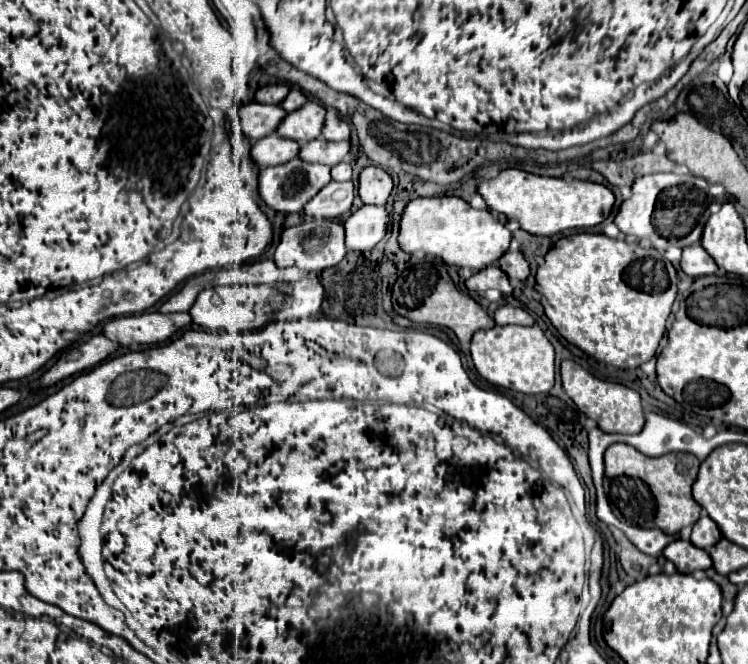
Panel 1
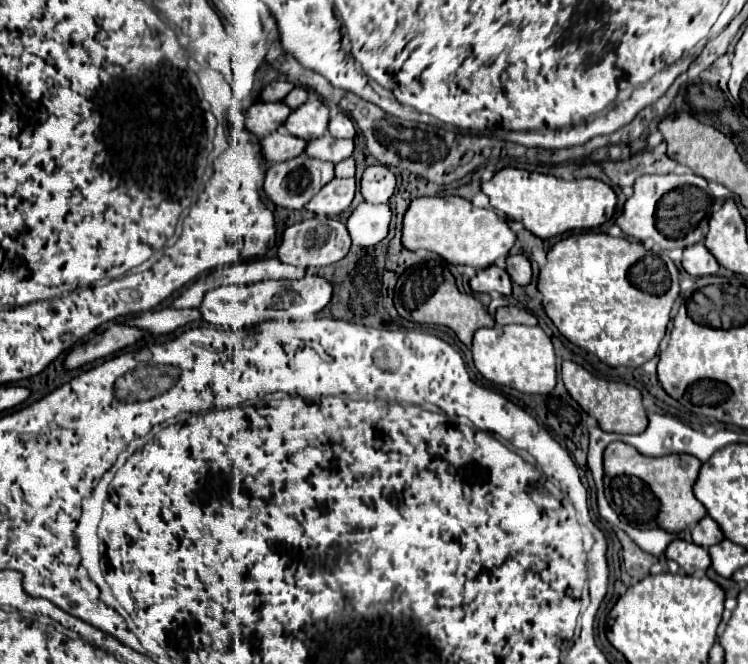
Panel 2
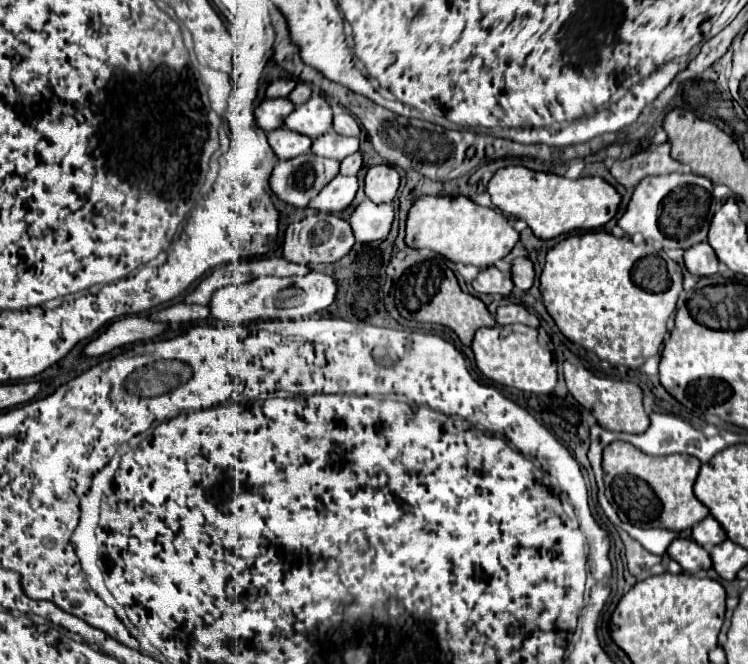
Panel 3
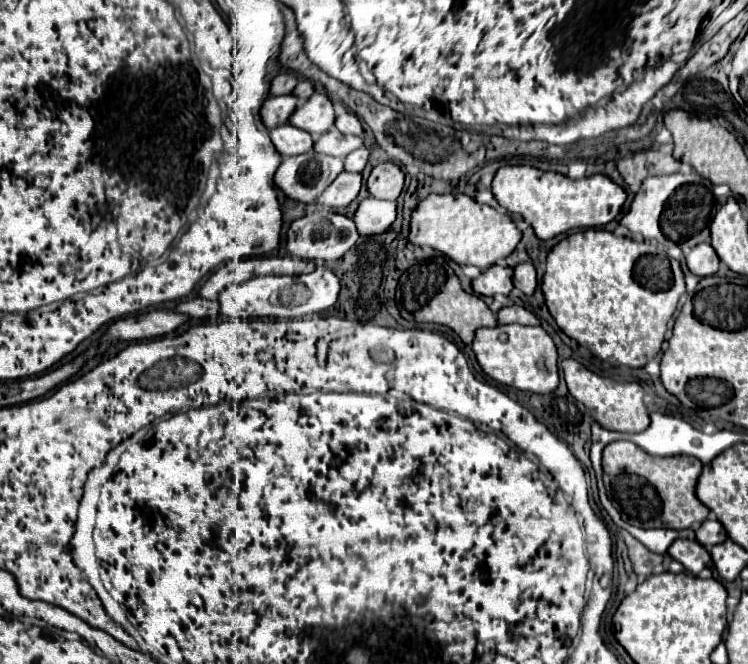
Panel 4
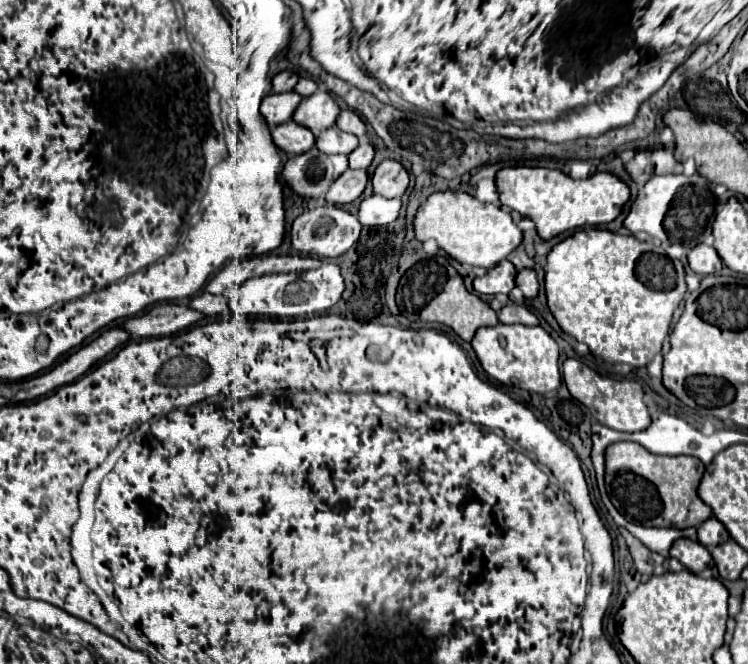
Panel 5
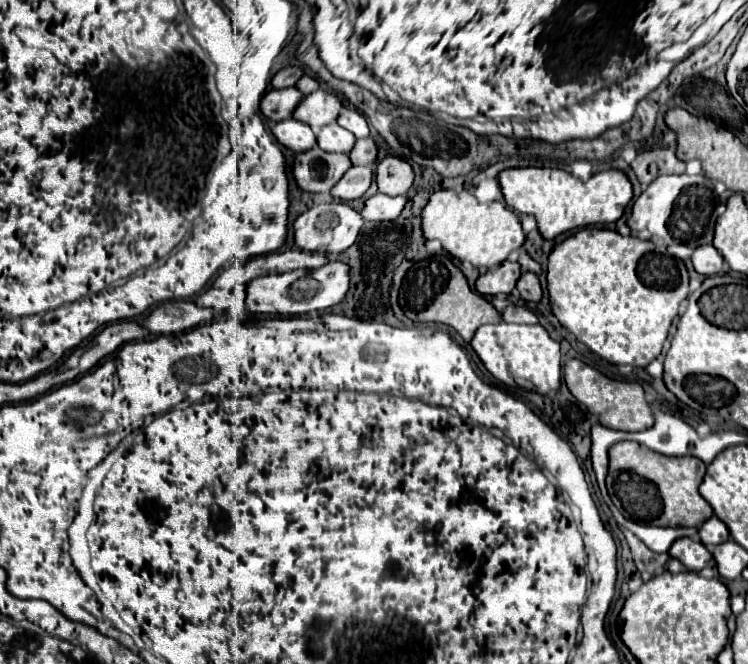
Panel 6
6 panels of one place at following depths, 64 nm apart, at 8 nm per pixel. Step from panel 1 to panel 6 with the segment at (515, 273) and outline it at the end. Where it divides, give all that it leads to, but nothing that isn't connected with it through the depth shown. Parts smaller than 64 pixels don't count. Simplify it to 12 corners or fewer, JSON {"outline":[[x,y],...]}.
{"outline":[[532,272],[518,280],[518,292],[526,302],[540,302],[540,280]]}

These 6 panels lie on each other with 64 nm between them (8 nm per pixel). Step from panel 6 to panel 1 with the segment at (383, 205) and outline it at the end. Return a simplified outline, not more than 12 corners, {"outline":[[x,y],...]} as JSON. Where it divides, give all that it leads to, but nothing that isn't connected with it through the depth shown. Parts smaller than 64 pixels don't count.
{"outline":[[362,206],[346,222],[348,250],[372,250],[388,230],[384,206]]}

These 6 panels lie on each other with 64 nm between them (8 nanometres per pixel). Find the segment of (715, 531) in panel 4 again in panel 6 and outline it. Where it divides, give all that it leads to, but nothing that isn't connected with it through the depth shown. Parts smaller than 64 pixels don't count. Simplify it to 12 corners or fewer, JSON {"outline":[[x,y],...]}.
{"outline":[[716,516],[700,526],[700,540],[706,546],[730,538],[726,524]]}

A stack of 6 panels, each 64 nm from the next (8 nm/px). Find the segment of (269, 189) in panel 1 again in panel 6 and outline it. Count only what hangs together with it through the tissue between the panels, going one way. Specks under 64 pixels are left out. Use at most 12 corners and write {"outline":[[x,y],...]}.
{"outline":[[314,146],[296,154],[306,192],[330,192],[352,162]]}

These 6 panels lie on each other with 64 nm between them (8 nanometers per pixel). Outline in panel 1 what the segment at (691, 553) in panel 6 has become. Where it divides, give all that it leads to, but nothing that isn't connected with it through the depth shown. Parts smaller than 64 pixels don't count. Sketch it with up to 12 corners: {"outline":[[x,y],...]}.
{"outline":[[674,540],[664,556],[684,574],[708,570],[712,558],[692,542]]}

